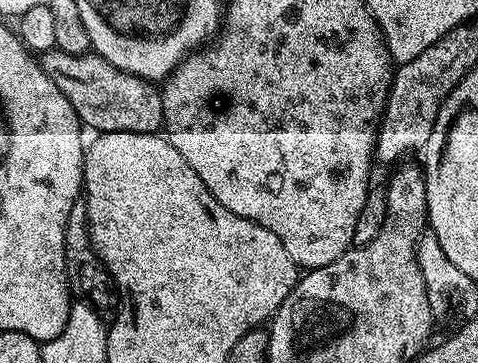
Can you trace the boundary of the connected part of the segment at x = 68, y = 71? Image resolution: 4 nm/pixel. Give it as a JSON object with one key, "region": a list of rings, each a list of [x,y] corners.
{"region":[[[56,48],[39,57],[43,71],[67,95],[71,107],[75,107],[82,126],[93,128],[97,133],[131,131],[132,133],[156,133],[164,126],[161,90],[156,84],[133,77],[130,73],[111,67],[107,59],[96,53],[71,55]]]}

